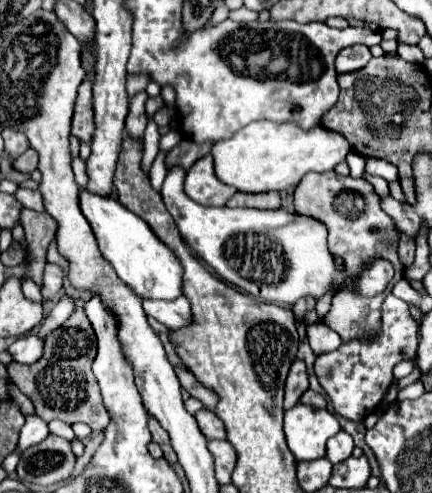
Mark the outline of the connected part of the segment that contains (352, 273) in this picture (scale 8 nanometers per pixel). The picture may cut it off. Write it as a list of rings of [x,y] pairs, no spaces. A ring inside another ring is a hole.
[[[336,172],[306,174],[294,192],[294,206],[296,212],[312,216],[328,226],[330,252],[344,258],[350,280],[356,278],[362,266],[372,258],[384,258],[394,266],[396,274],[392,282],[398,282],[404,276],[404,266],[398,260],[398,252],[390,250],[390,246],[382,246],[382,242],[386,242],[386,234],[390,234],[390,216],[380,208],[380,198],[374,194],[368,180],[340,176]]]

